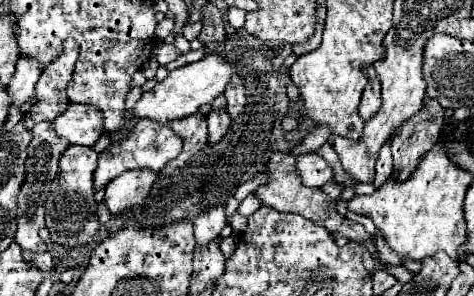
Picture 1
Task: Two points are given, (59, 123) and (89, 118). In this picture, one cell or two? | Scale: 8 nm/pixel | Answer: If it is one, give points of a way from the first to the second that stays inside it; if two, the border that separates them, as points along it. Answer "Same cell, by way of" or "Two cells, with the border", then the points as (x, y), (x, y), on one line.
Same cell, by way of (85, 122)

